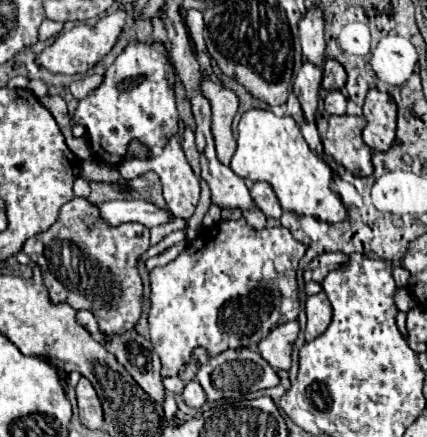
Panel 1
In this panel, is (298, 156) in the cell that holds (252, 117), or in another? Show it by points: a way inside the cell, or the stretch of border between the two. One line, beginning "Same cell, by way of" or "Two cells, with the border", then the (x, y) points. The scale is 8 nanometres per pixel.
Same cell, by way of (263, 125), (277, 149), (289, 161)

